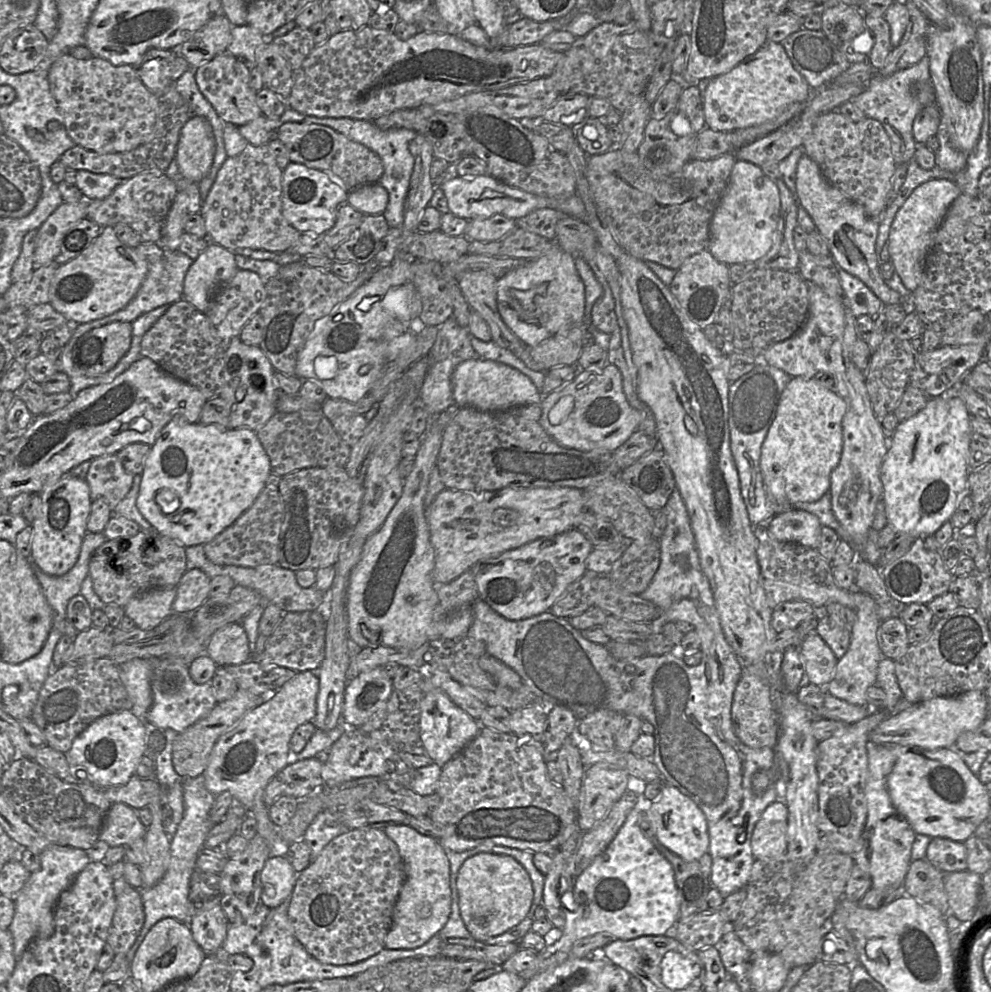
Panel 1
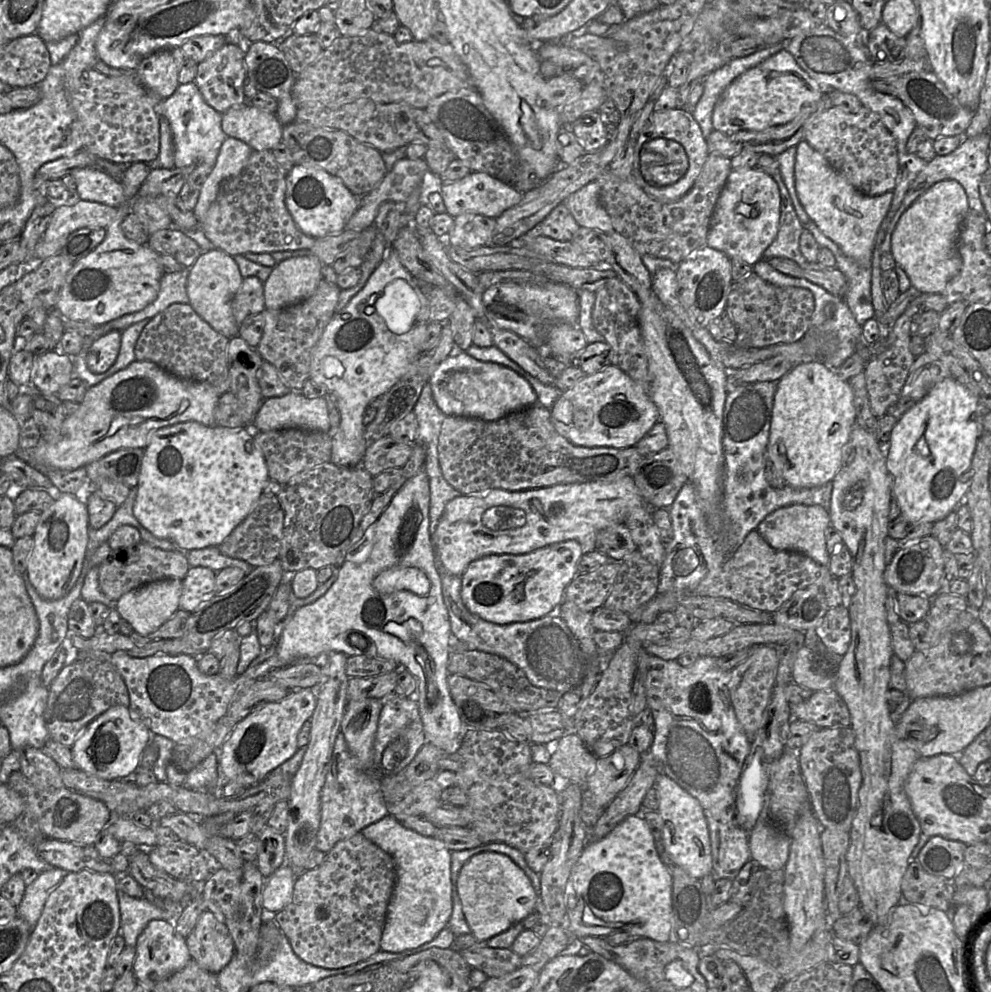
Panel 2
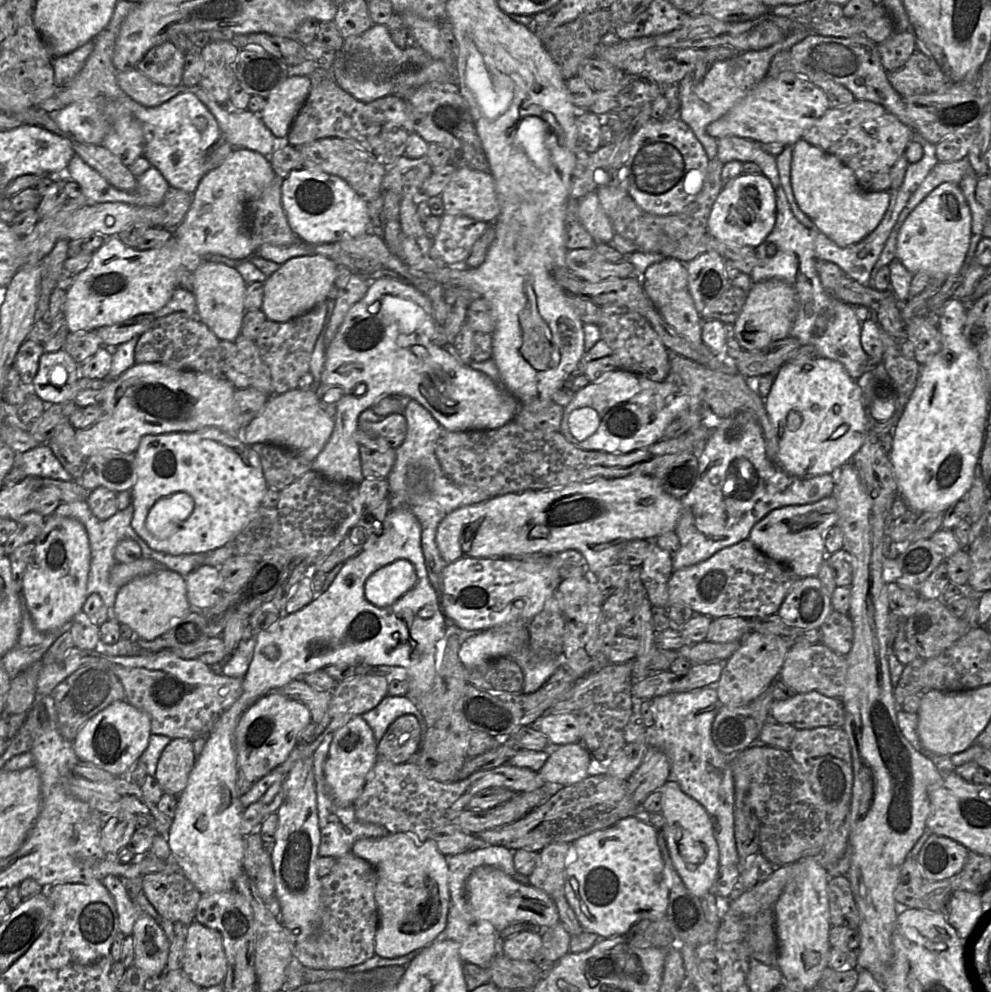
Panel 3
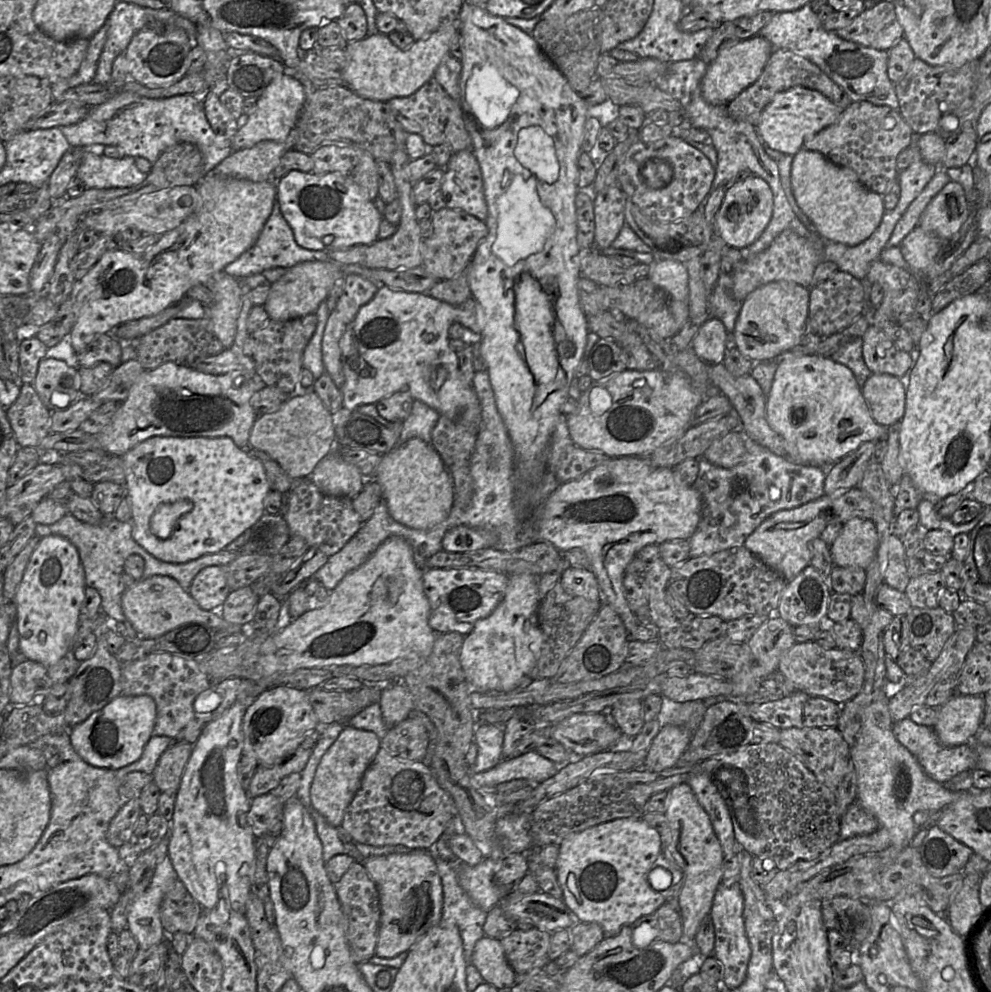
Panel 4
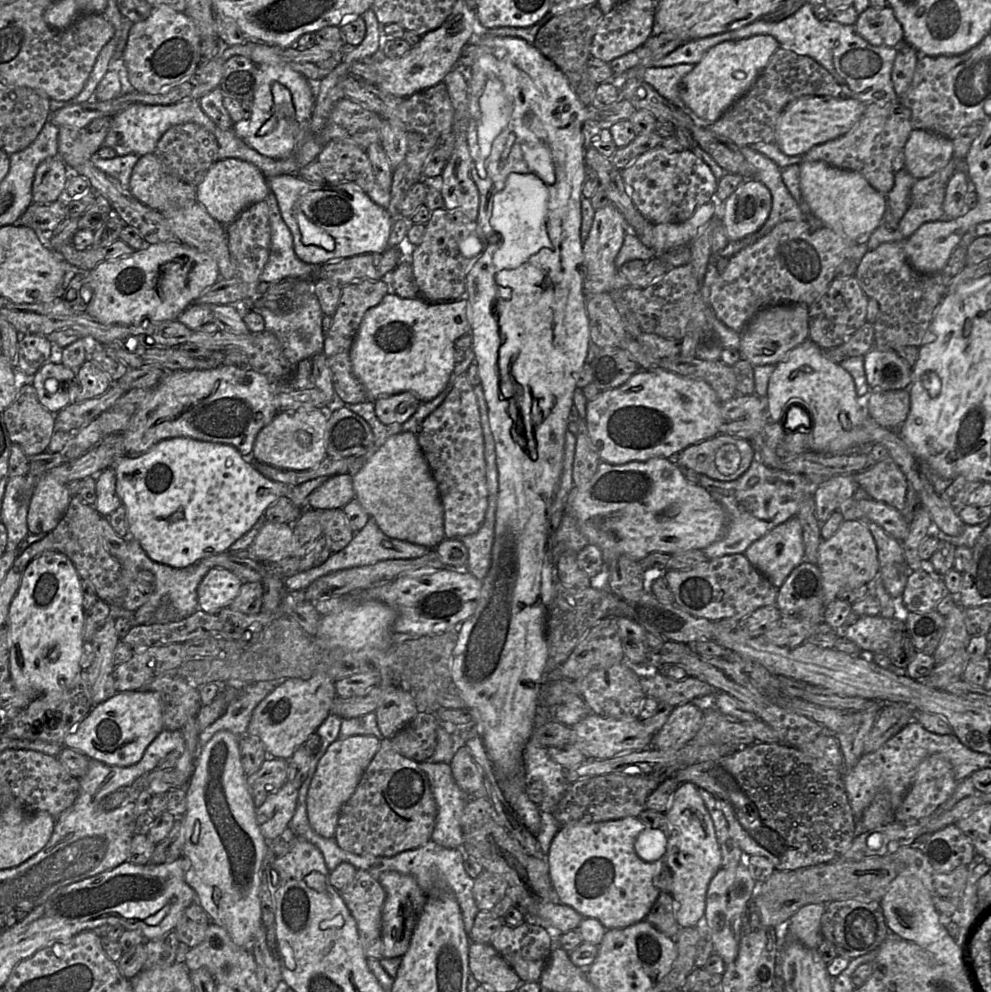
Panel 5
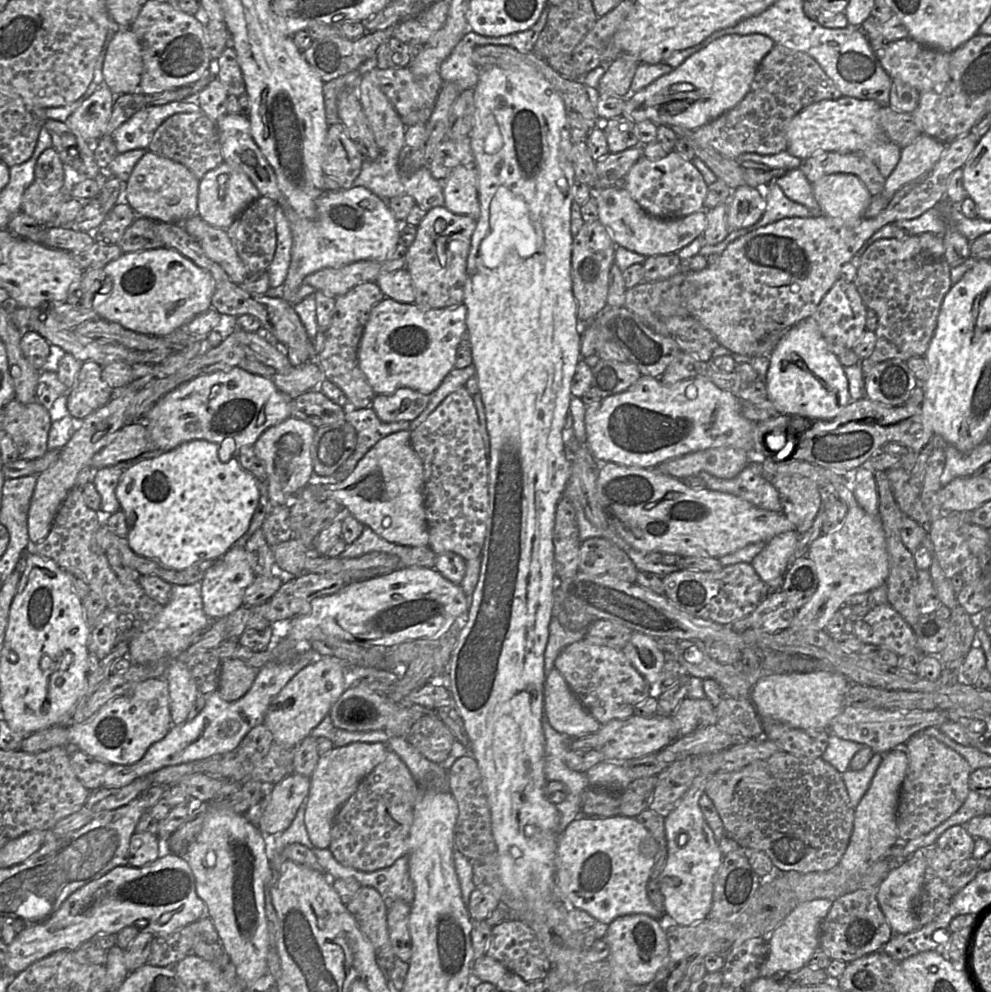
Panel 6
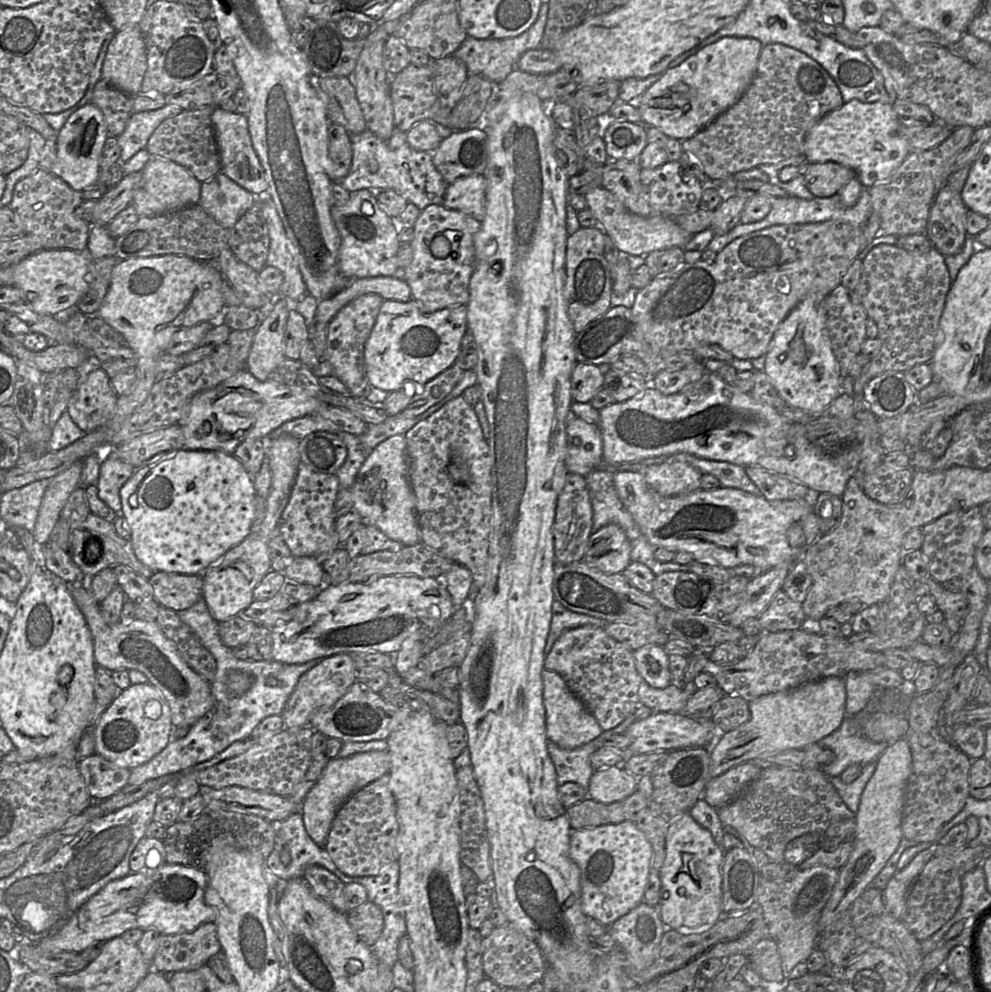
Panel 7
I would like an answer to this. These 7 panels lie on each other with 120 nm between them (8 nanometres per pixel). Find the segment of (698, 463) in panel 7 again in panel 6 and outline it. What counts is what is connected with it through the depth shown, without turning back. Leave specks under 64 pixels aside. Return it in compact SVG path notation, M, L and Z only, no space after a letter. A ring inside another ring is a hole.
M748 465L735 478L722 479L707 472L700 472L706 488L733 494L753 505L774 512L782 512L777 489L761 474L754 472L755 465Z

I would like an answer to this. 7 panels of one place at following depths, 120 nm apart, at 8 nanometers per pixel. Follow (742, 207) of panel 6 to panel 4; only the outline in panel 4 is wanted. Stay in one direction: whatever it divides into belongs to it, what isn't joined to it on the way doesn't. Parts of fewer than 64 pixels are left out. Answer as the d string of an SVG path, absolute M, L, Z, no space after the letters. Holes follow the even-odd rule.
M758 176L729 185L722 204L715 216L715 230L724 242L737 249L742 249L756 241L767 225L773 213L773 193L768 183Z

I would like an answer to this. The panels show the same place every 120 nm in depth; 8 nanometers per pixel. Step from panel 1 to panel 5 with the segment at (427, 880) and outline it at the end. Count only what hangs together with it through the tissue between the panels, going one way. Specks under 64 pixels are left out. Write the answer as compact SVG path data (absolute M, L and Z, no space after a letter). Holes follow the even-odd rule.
M397 871L383 872L379 877L386 898L382 909L382 955L383 958L402 957L409 948L413 931L420 919L428 896L416 879Z

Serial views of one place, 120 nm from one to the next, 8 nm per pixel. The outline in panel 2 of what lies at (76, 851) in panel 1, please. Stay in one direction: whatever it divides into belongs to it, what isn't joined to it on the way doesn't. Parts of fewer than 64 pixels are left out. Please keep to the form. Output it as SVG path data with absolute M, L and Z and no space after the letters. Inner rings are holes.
M54 867L39 874L38 878L25 889L24 897L18 906L18 915L32 928L38 922L49 894L68 874Z

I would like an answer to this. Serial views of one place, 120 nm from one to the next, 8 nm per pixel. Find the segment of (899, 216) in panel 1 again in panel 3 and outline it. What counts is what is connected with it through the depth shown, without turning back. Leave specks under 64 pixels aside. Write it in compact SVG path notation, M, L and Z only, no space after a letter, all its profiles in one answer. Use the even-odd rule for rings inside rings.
M945 182L929 193L905 219L897 237L896 258L913 275L927 273L931 278L947 279L961 270L970 237L970 208L960 187Z

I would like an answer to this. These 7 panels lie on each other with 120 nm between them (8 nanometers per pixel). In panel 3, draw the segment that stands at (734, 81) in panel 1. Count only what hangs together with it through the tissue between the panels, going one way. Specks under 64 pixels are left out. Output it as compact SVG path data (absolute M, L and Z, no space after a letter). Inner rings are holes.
M786 71L777 78L765 77L725 115L707 126L706 132L717 140L737 136L758 143L779 142L793 146L829 109L824 91L808 79Z

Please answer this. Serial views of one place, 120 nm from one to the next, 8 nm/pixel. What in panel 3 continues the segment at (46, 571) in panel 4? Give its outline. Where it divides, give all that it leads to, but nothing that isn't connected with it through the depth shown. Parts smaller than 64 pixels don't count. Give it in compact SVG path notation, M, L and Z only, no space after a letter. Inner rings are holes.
M50 515L34 541L34 550L23 578L23 593L35 628L41 632L57 631L82 610L90 568L90 546L85 526L75 518Z

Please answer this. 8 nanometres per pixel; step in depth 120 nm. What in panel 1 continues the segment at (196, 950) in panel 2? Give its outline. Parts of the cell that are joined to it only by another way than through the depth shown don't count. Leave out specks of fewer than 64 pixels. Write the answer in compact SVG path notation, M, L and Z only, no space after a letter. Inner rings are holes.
M218 904L198 911L189 923L192 936L206 955L215 954L222 946L229 928L229 921Z

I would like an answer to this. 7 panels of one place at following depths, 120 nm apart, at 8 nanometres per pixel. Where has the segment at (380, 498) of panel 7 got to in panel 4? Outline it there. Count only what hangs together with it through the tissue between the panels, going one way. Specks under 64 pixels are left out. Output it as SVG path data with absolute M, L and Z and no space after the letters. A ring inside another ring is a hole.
M411 438L383 454L373 479L380 485L382 499L393 519L413 529L430 529L441 523L448 517L454 503L454 487L449 471L434 447L419 438Z

